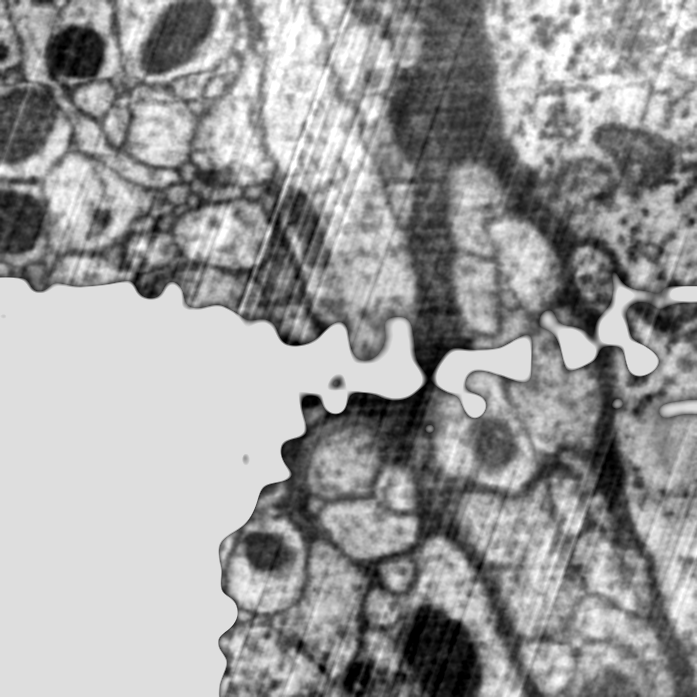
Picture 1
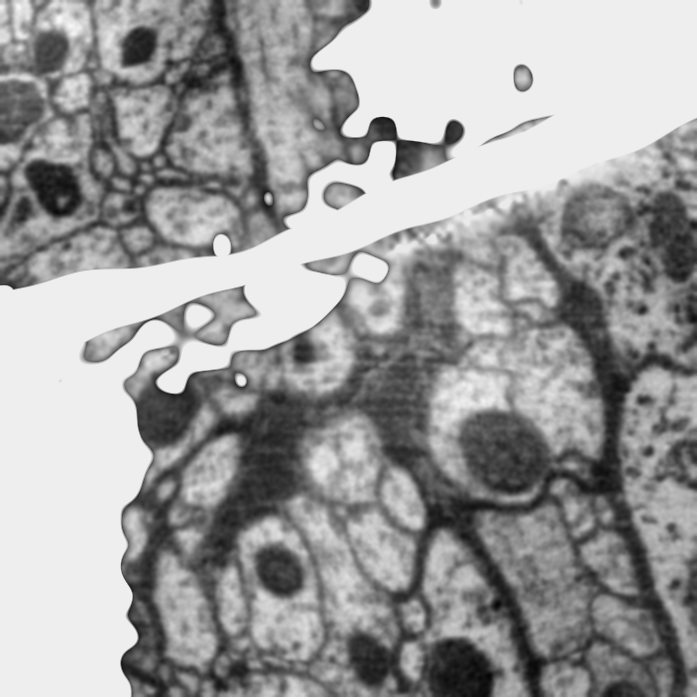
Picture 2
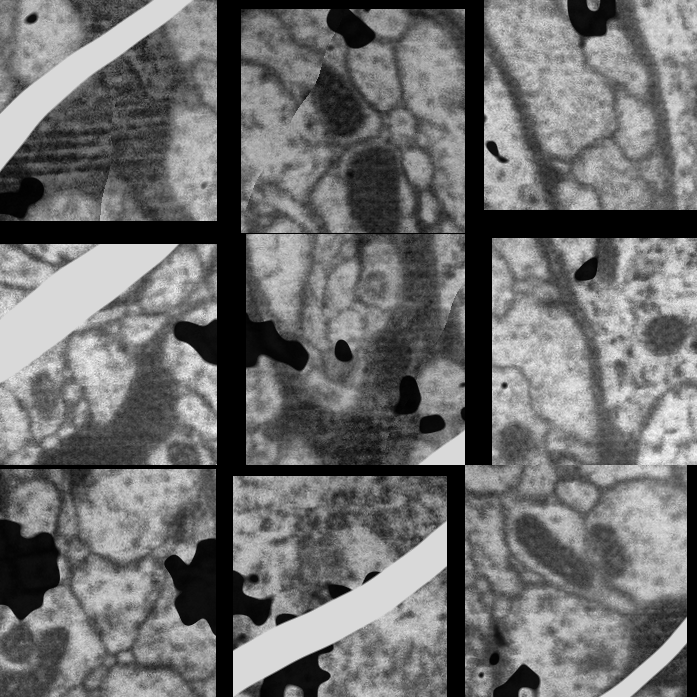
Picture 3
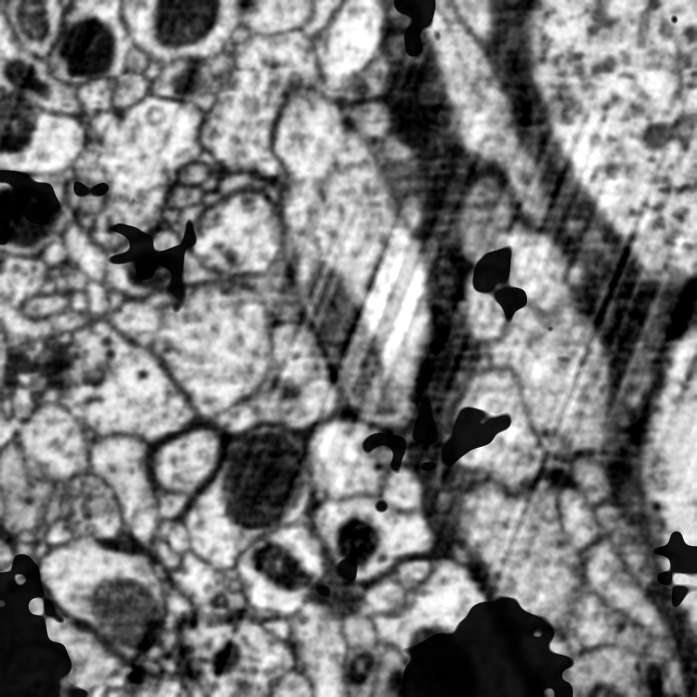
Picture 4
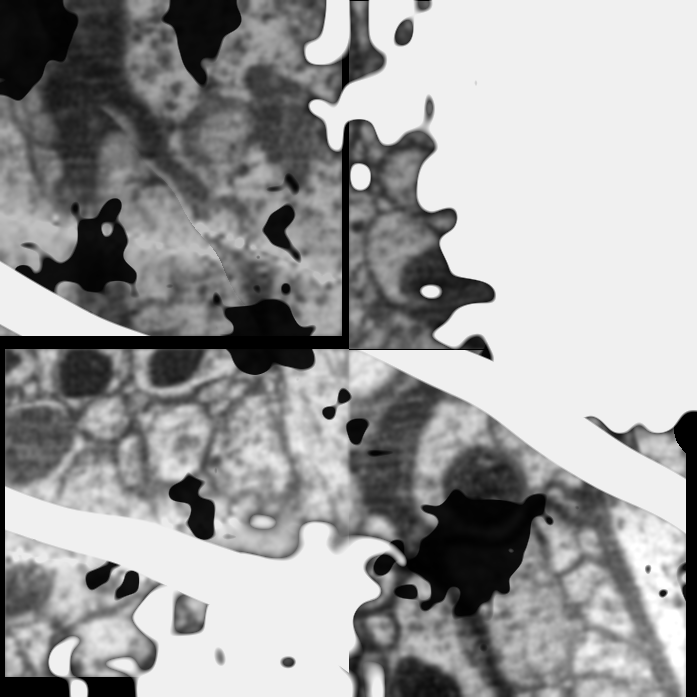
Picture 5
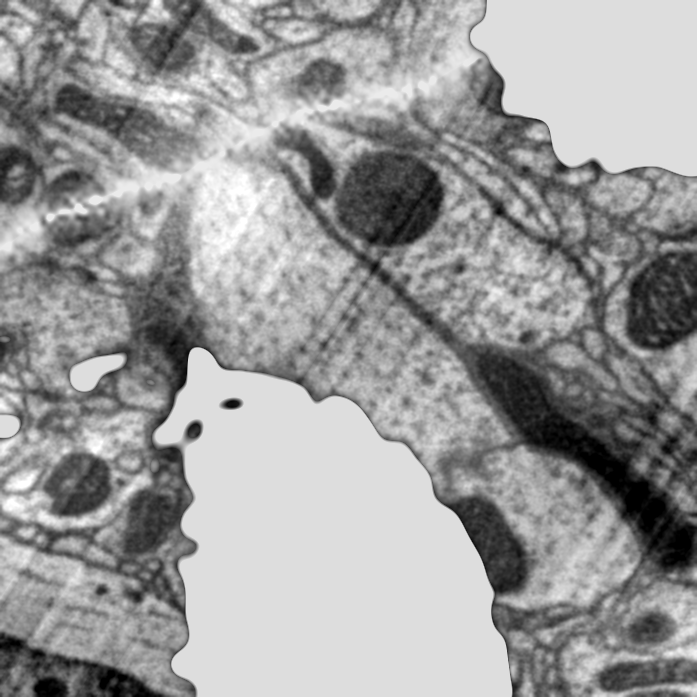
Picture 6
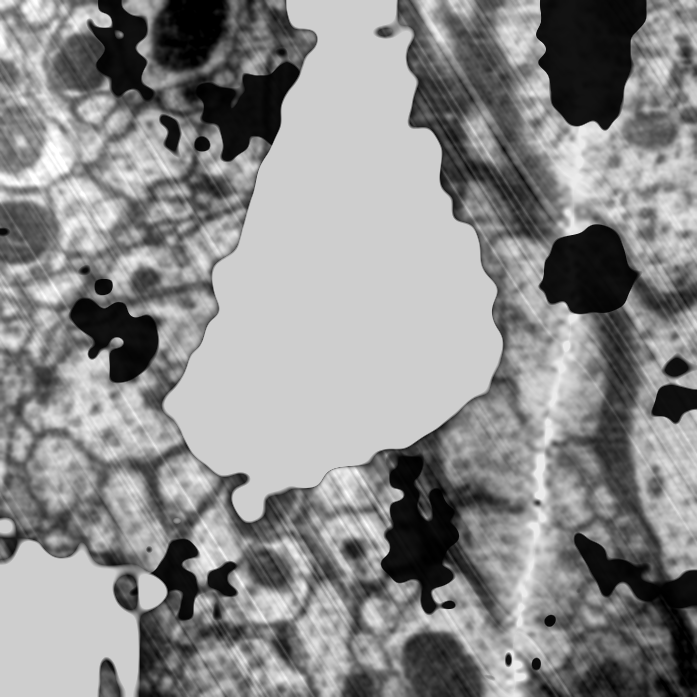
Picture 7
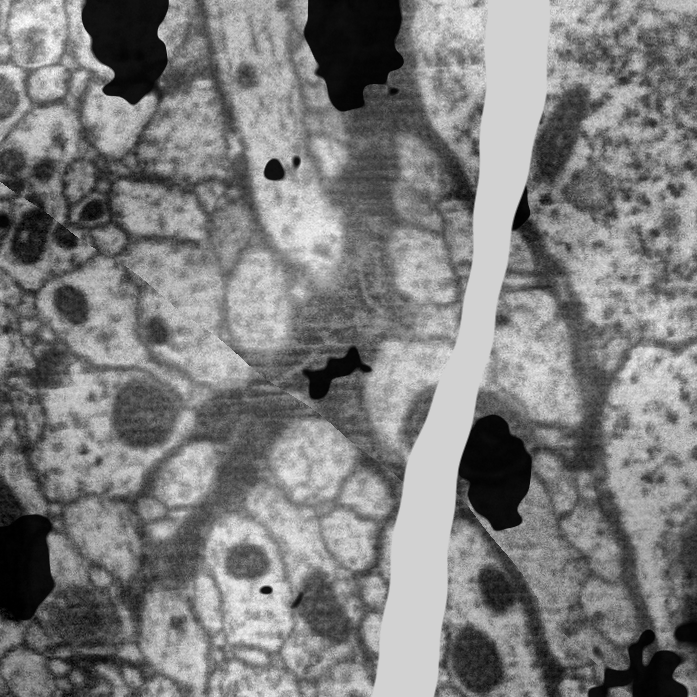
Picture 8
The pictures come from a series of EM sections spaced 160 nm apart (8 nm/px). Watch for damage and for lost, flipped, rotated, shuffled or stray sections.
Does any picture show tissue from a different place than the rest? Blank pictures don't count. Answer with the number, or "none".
6

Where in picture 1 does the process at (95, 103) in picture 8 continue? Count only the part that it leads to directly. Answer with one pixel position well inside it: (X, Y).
(162, 130)

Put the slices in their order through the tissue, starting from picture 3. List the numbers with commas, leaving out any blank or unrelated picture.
3, 8, 2, 5, 1, 7, 4

